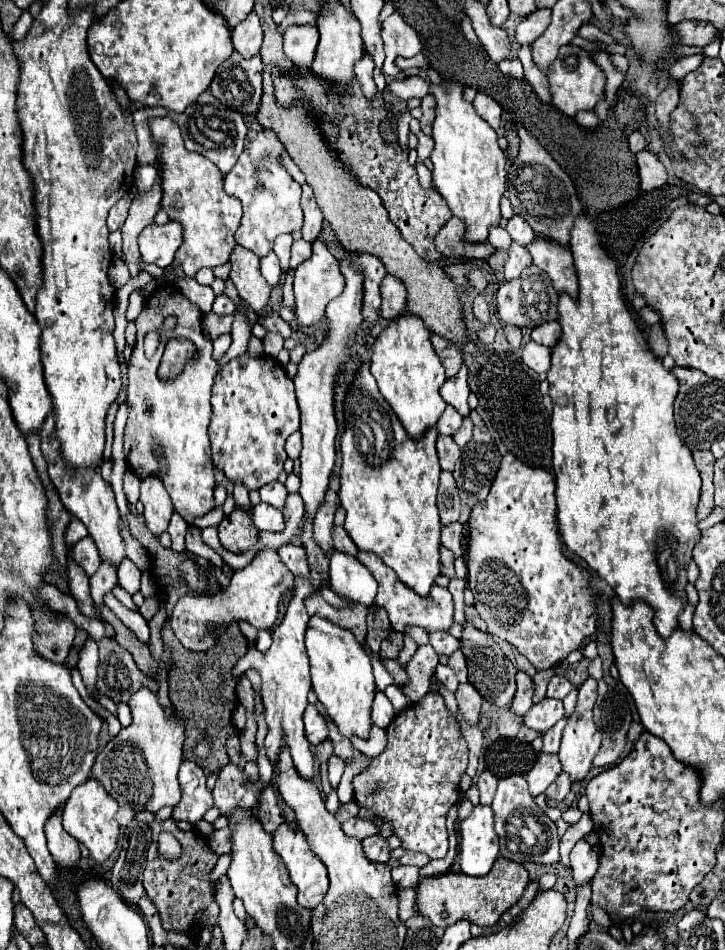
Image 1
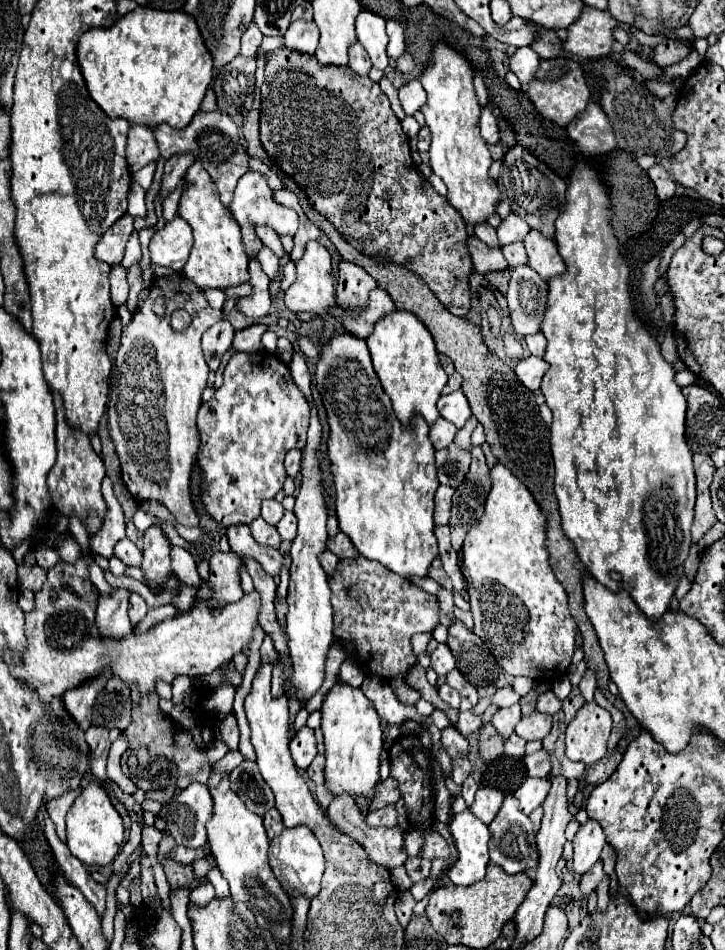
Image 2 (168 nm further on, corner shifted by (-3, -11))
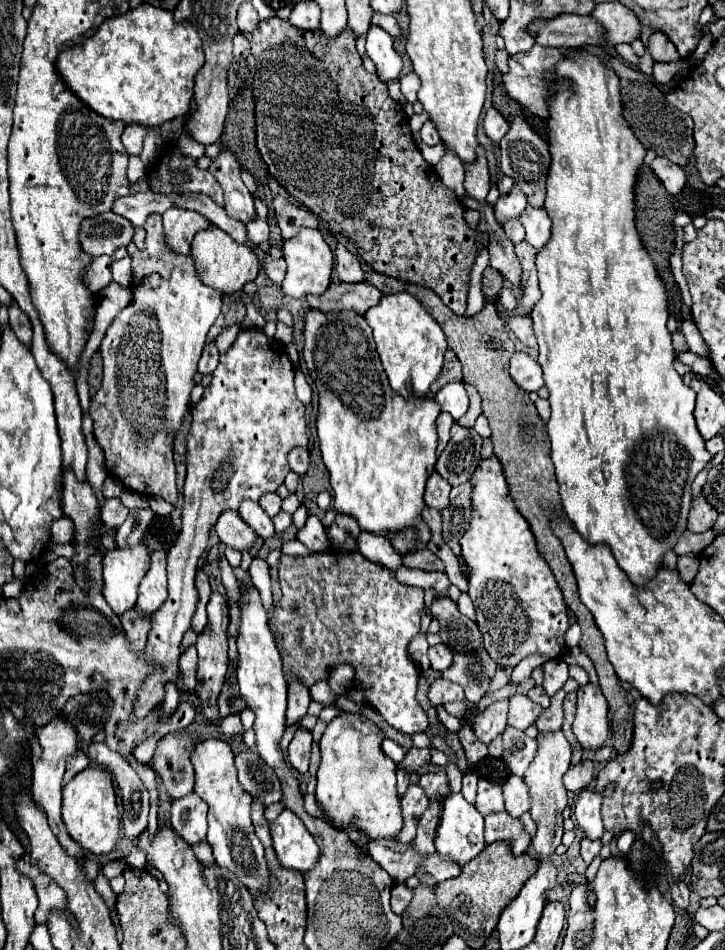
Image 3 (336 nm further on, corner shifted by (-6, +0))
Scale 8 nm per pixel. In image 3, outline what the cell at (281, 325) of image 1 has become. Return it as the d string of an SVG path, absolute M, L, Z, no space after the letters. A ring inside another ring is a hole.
M228 326L228 328L224 328L224 330L218 334L218 338L214 340L218 352L226 352L226 350L232 346L232 342L236 340L238 332L240 332L240 326Z

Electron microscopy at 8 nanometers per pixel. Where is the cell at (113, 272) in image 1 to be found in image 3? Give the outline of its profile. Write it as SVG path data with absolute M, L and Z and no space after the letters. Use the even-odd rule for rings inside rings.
M110 256L92 258L90 266L86 268L86 274L82 274L82 282L86 282L86 286L90 286L90 292L100 292L112 280L110 262L112 262Z

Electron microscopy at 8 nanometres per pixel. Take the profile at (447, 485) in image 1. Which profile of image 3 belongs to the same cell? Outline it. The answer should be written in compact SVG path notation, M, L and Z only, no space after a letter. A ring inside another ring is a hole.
M432 472L432 476L426 482L426 492L424 492L424 504L428 508L444 510L448 506L448 494L450 494L450 484L444 482L444 478L438 472Z

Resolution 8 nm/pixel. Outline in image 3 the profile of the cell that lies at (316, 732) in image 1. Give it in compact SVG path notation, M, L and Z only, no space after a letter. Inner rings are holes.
M298 728L290 746L288 746L288 760L292 768L300 774L308 772L310 764L310 744L312 744L312 734L306 732L304 728Z

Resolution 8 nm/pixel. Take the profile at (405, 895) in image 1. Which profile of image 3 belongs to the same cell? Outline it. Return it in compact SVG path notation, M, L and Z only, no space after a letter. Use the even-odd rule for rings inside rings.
M394 884L392 888L392 898L390 898L390 904L392 904L392 910L396 914L402 914L406 910L406 906L410 904L412 900L412 890L404 884Z

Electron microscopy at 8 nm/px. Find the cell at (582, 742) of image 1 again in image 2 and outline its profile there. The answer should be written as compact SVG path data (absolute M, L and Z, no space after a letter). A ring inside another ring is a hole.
M595 701L585 703L575 719L567 725L565 755L571 761L595 765L607 753L607 739L611 733L611 715Z

